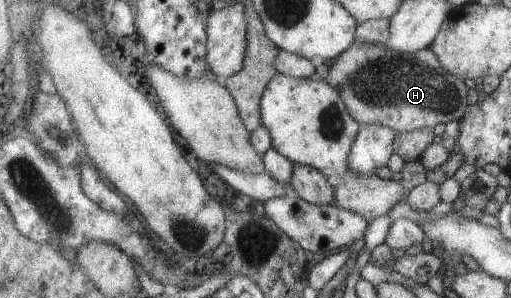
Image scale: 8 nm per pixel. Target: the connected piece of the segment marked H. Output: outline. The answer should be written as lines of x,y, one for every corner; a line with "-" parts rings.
354,43
330,64
326,79
340,90
350,114
359,123
391,126
396,133
461,121
470,109
467,82
447,71
430,47
405,53
391,50
384,43

